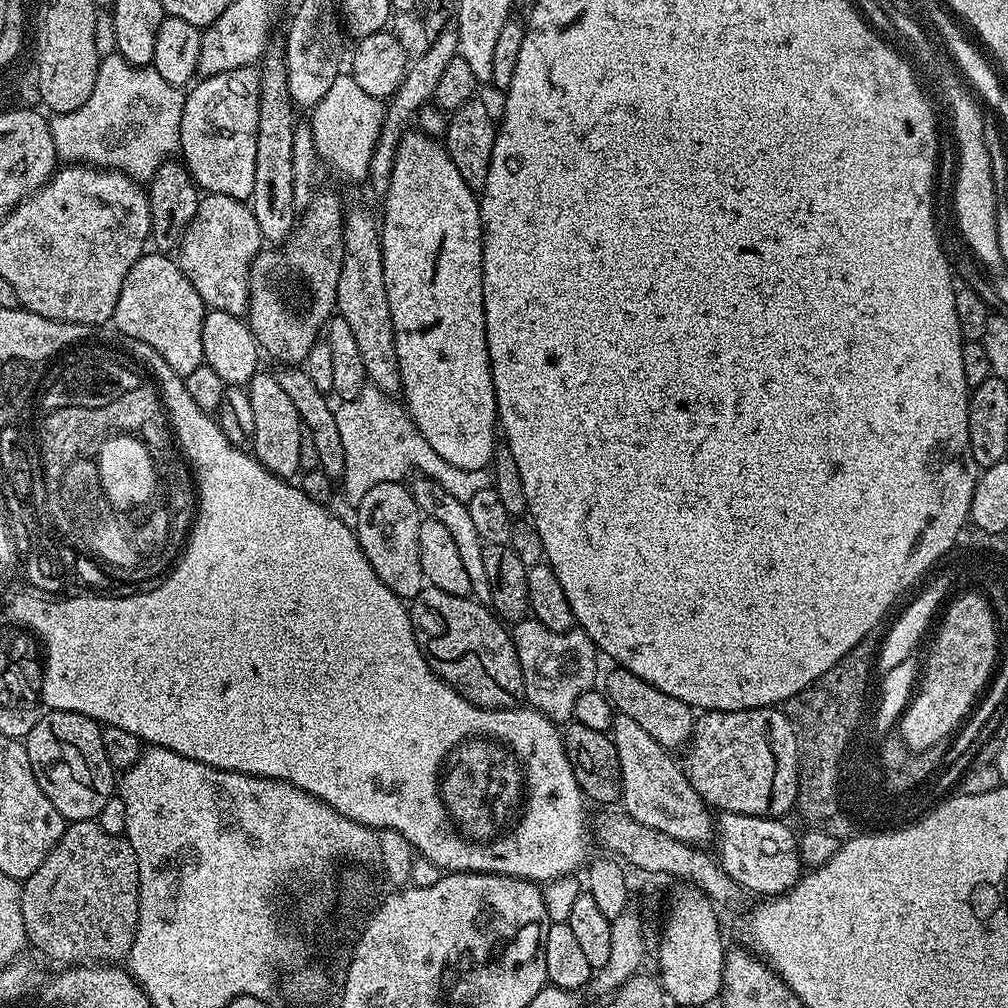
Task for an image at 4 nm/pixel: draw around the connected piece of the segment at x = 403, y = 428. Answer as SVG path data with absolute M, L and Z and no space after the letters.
M365 386L358 394L358 398L340 400L335 405L334 411L338 422L338 435L342 437L342 454L344 455L342 483L344 483L344 496L349 500L349 505L360 504L366 490L370 490L374 486L395 484L413 474L430 477L434 482L438 482L438 486L442 486L442 490L454 494L454 498L458 498L458 502L467 505L473 503L472 499L479 492L489 491L492 488L492 478L487 471L462 470L458 466L450 466L450 462L446 462L446 458L442 458L436 451L430 450L430 442L426 442L426 438L422 438L422 434L416 428L412 417L408 415L403 403L397 402L385 392L379 392L377 388Z

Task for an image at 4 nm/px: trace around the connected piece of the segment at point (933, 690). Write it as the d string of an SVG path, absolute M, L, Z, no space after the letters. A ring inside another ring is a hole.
M968 590L956 597L952 614L939 621L936 641L919 673L918 691L900 717L904 722L904 736L915 748L936 748L940 736L951 737L973 711L997 667L997 615L991 603L974 591Z

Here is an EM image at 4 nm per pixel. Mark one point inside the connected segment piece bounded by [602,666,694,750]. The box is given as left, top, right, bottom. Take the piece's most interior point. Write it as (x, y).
(669, 721)

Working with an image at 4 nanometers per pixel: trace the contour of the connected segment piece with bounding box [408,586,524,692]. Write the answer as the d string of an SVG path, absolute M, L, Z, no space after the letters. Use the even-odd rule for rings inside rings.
M426 586L413 600L411 600L408 609L408 617L412 623L414 638L416 640L418 639L418 634L430 634L430 636L432 636L432 632L434 632L434 634L442 634L444 630L448 630L448 628L444 628L444 626L450 626L450 654L458 654L458 652L466 650L466 652L470 654L470 658L476 658L476 660L482 658L484 664L490 664L490 666L492 666L492 658L496 658L496 662L494 662L494 664L496 664L496 666L494 666L496 672L492 672L492 676L496 676L500 682L504 682L504 668L506 668L506 686L508 686L508 690L512 690L512 692L524 692L522 666L516 657L516 647L512 641L509 629L501 623L491 607L481 604L480 601L475 598L446 594L442 590ZM428 614L430 614L430 616L432 616L432 614L450 614L450 616L448 616L446 620L444 620L444 618L442 618L442 620L436 620L436 618L434 618L434 620L428 620Z

